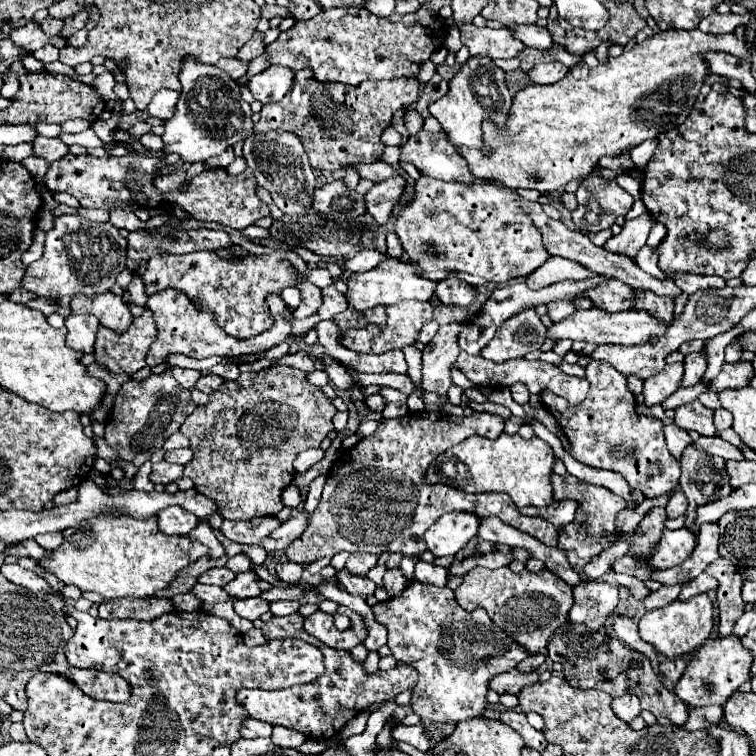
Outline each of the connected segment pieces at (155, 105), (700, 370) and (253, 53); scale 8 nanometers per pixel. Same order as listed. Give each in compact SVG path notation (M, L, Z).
M162 89L154 95L152 103L148 105L148 113L152 117L158 117L158 119L170 119L170 115L174 115L174 107L178 103L178 91L170 91L170 89Z
M696 351L696 353L688 353L684 357L684 379L682 379L682 387L690 387L694 383L700 381L700 377L706 373L708 361L706 361L706 353L704 351Z
M254 31L254 35L252 35L252 39L238 51L238 59L240 61L252 61L254 57L258 57L262 51L266 49L266 45L264 45L264 33L260 33L260 31Z

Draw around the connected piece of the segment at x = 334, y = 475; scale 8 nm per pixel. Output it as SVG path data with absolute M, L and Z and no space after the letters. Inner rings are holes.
M438 411L408 413L400 419L380 419L378 429L338 455L328 471L328 481L322 491L322 499L316 511L310 515L310 527L286 549L286 557L294 563L312 563L320 557L332 557L340 551L348 553L402 553L420 561L426 551L424 533L430 529L440 515L450 511L474 511L478 517L498 517L504 523L540 539L546 545L558 543L558 529L546 519L522 515L508 495L502 493L464 493L442 483L426 483L426 467L434 459L478 433L490 439L504 431L504 419L492 413L476 413L472 417L450 417ZM346 511L346 519L342 519Z

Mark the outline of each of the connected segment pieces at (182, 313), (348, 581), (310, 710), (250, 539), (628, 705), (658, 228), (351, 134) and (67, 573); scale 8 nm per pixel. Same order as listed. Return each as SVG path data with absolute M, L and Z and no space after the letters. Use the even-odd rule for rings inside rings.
M174 289L158 291L148 297L146 307L150 307L156 327L158 327L156 341L152 343L152 347L148 351L148 367L164 363L166 357L172 353L188 355L194 359L204 359L210 355L240 357L240 355L268 351L274 345L282 343L290 335L290 325L292 325L292 311L286 307L286 303L280 299L280 295L266 297L266 313L274 319L274 327L270 327L270 331L264 331L264 333L250 337L250 339L234 339L232 335L226 335L226 331L218 325L214 313L200 309L188 295L182 295L182 291L174 291Z
M342 569L342 571L338 573L338 581L342 583L342 587L344 587L350 595L358 595L358 597L362 597L362 599L368 599L368 597L374 595L374 591L376 591L374 581L370 581L368 577L350 575L346 569Z
M326 647L326 673L306 685L290 687L290 689L276 689L276 691L262 691L262 689L242 689L238 691L238 701L246 707L252 719L266 721L270 725L282 725L288 729L296 729L308 739L326 741L338 735L350 719L362 713L368 705L378 701L394 699L398 693L412 689L418 681L414 667L408 663L396 663L394 669L376 673L366 673L364 665L356 661L350 651L338 651Z
M276 517L268 519L252 519L252 521L224 521L222 533L226 539L244 543L244 545L260 545L264 539L270 537L272 529L278 527Z
M626 693L626 695L616 697L616 699L612 701L612 709L614 709L614 713L616 713L622 721L630 723L634 717L640 715L640 701L638 701L636 695Z
M656 223L654 227L652 227L652 231L650 231L650 237L648 237L648 245L652 245L652 247L658 247L660 243L662 243L662 239L666 237L666 227L662 227L660 223Z
M306 69L294 75L294 85L280 103L266 105L260 111L262 117L254 125L254 133L286 129L300 137L314 169L338 171L350 163L378 161L384 151L380 135L390 125L394 111L412 105L418 97L420 83L416 77L366 81L358 87L346 87L340 83L318 83L314 75L310 75L310 69Z
M100 517L90 519L88 523L82 523L82 527L68 527L64 531L64 543L48 555L48 559L42 559L40 565L46 567L50 573L54 573L60 581L66 585L76 585L82 591L96 591L104 599L114 597L152 597L160 589L168 589L170 583L176 579L178 571L198 561L202 555L208 553L208 547L196 541L190 541L188 537L176 537L176 535L164 535L158 529L156 517L150 517L146 521L136 519L114 519L114 517Z

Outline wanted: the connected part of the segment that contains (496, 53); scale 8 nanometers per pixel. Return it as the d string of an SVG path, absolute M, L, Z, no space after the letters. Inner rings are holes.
M464 25L460 29L462 43L470 49L472 57L490 57L490 59L512 59L518 57L526 45L520 39L514 39L514 33L506 27L490 29L490 27L474 27Z

